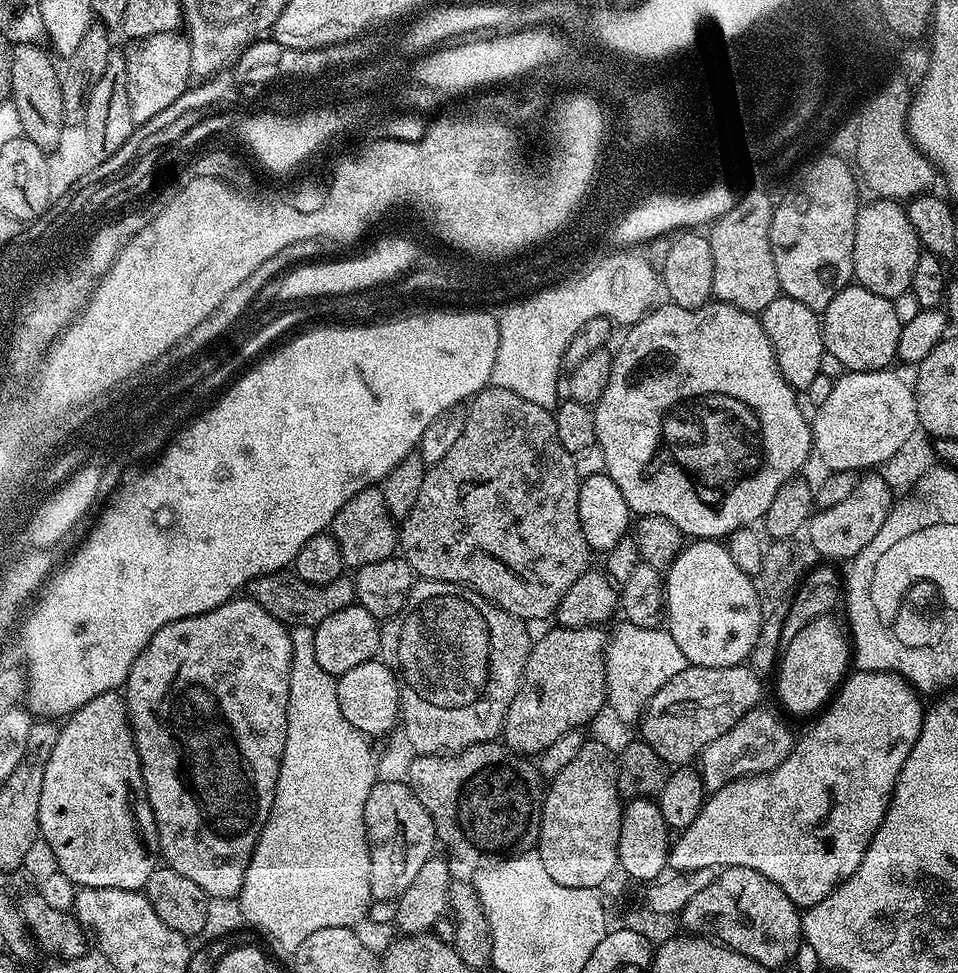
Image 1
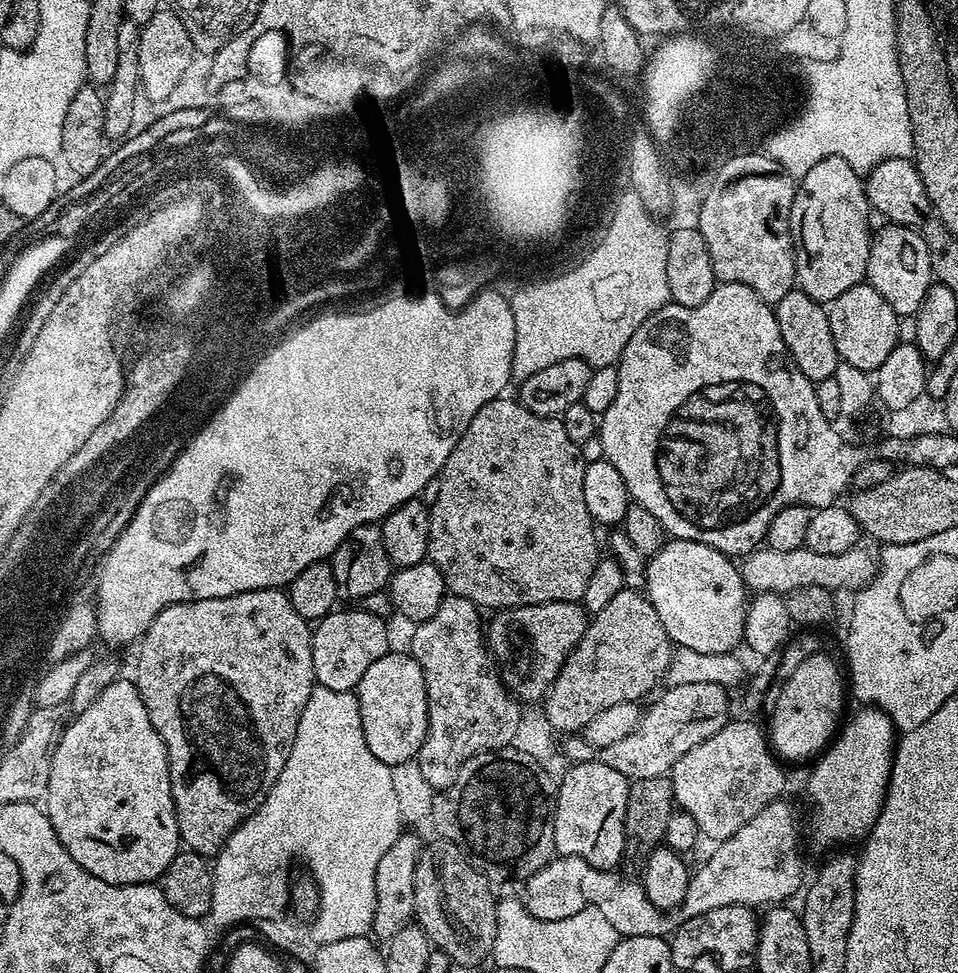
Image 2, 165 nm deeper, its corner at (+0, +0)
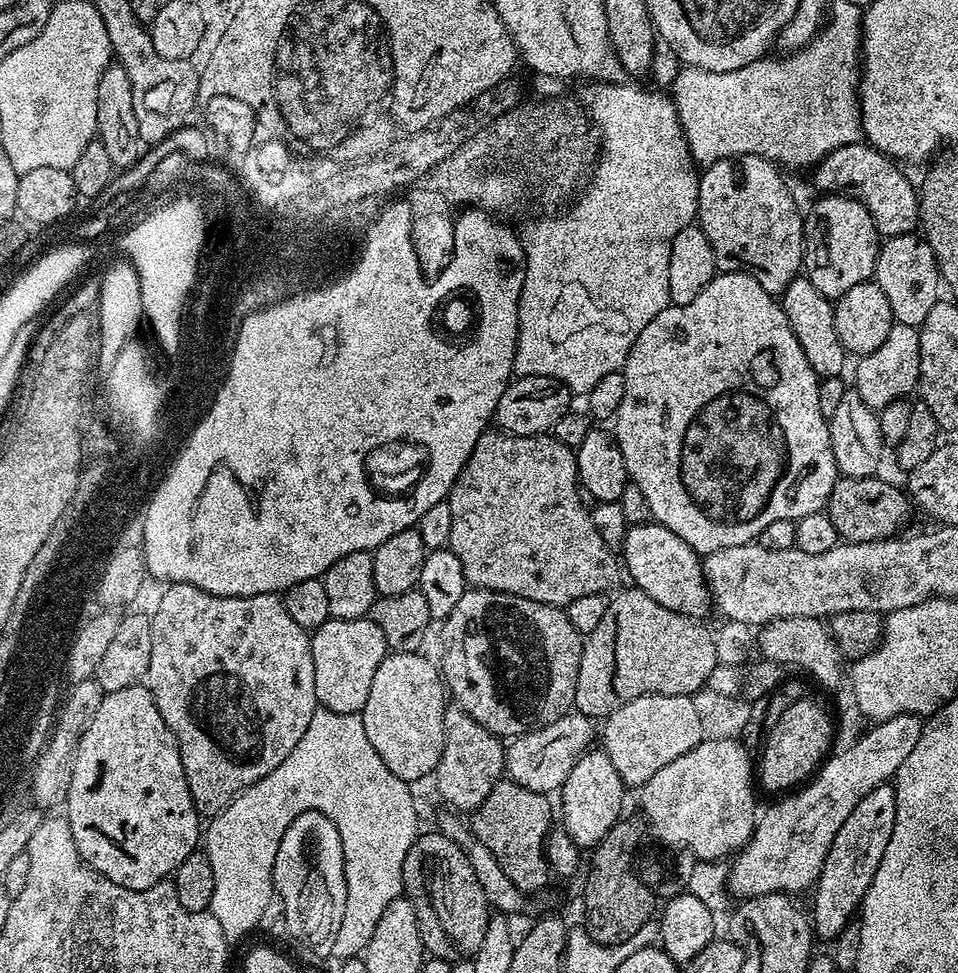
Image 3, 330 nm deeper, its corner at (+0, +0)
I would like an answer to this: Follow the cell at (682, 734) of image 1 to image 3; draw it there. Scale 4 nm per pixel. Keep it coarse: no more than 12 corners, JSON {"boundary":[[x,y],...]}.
{"boundary":[[573,710],[515,737],[504,772],[526,790],[555,793],[593,747]]}

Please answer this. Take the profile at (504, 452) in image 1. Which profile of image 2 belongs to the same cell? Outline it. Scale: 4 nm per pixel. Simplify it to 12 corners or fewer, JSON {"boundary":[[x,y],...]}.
{"boundary":[[486,402],[428,559],[484,610],[583,601],[602,558],[559,418]]}

